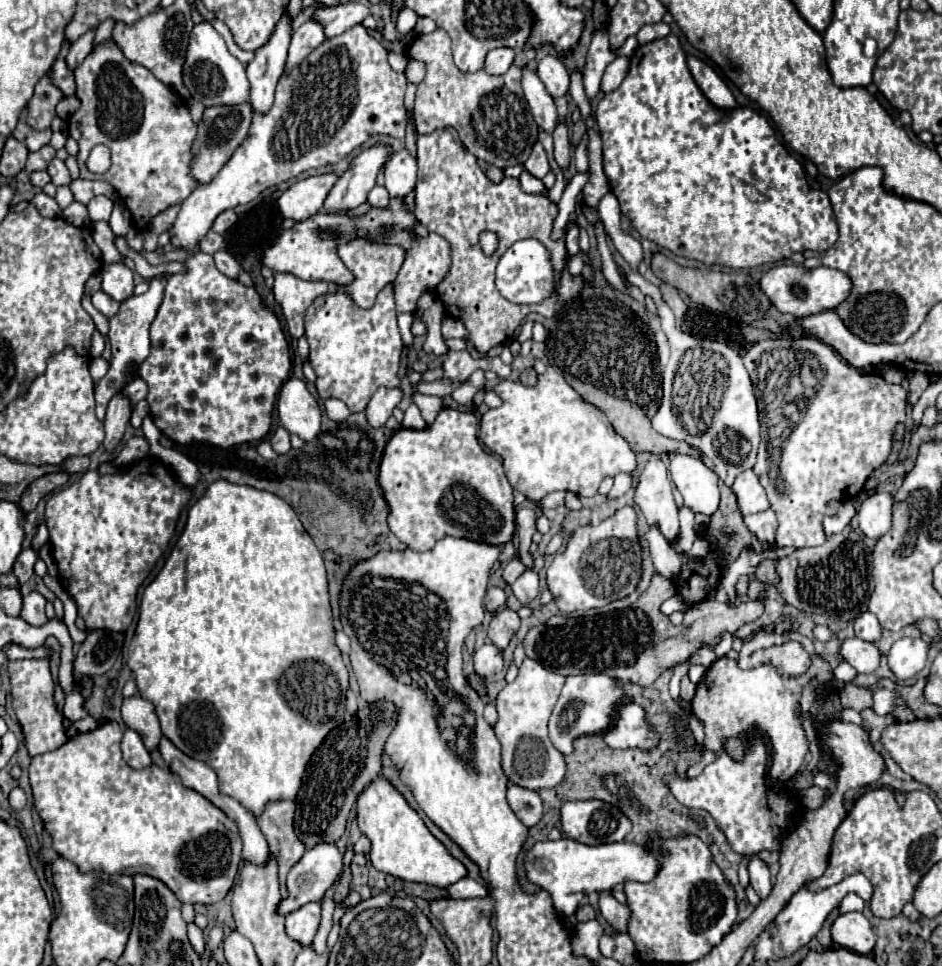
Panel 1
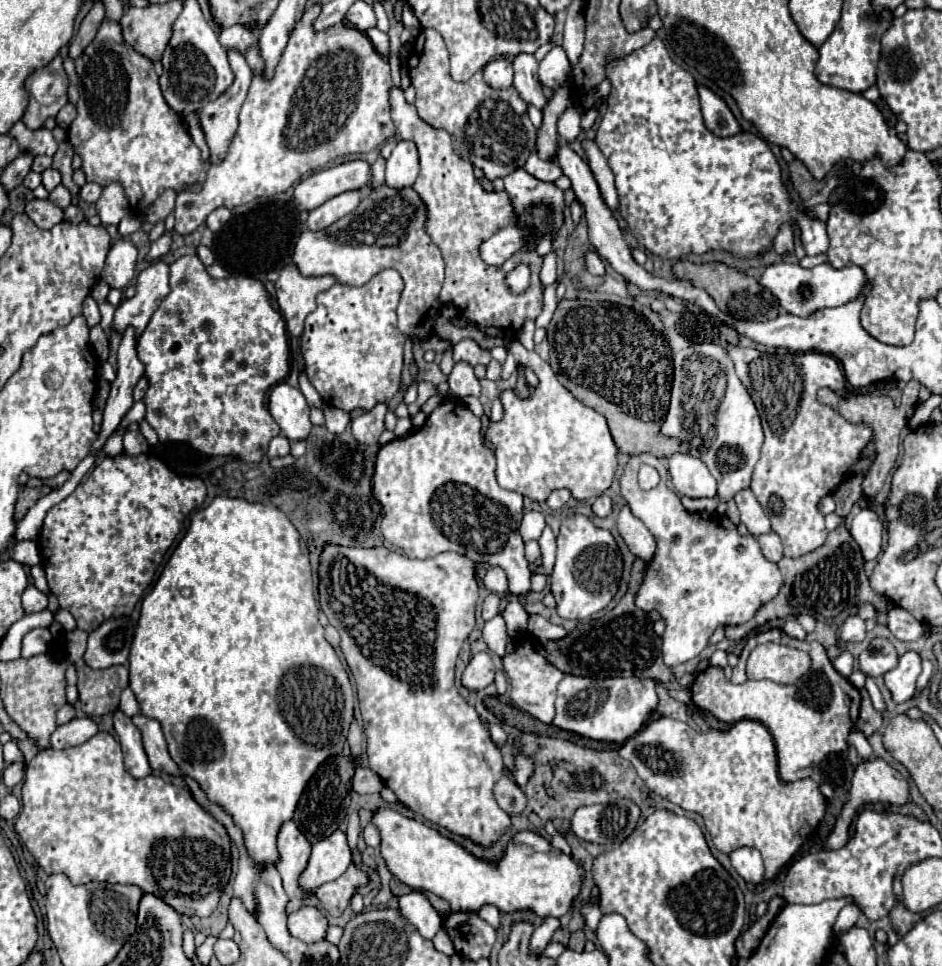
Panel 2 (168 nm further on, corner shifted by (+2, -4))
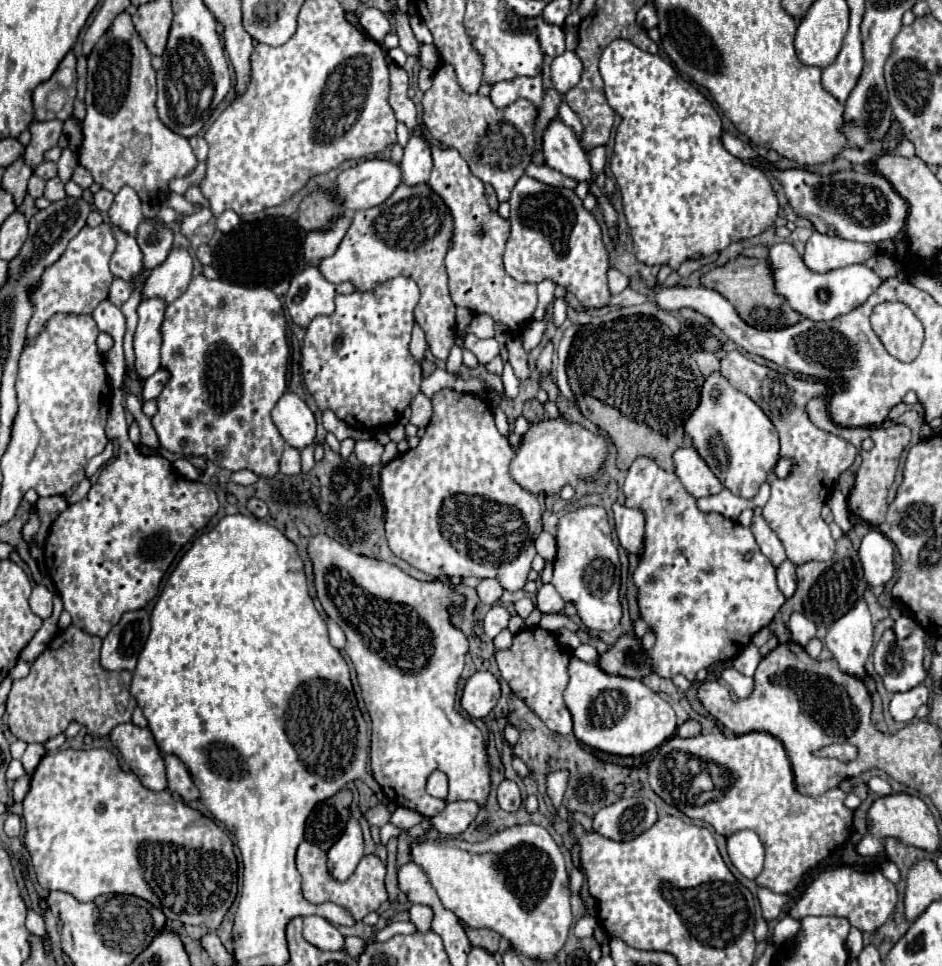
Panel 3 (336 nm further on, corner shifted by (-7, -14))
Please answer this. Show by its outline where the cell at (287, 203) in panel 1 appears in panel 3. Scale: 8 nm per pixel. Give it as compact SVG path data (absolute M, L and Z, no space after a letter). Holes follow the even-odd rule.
M364 160L354 168L344 170L334 182L336 192L344 198L344 210L372 208L382 204L402 182L400 166L392 160Z

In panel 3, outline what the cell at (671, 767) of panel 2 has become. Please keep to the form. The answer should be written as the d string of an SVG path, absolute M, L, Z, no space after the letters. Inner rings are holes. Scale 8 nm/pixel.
M748 732L734 738L726 738L724 734L700 734L686 740L674 736L660 746L658 754L648 764L648 778L652 790L666 804L676 806L692 820L708 822L722 836L730 836L738 830L754 830L766 852L763 870L754 882L776 894L796 890L804 876L850 836L854 812L844 806L848 794L842 788L832 788L818 798L800 794L794 786L794 774L782 742L766 732ZM690 756L726 768L734 782L724 796L704 806L690 806L690 772L686 768Z

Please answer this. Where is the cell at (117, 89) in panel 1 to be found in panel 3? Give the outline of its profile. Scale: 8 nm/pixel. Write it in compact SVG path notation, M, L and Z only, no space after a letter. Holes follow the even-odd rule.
M126 12L114 18L88 56L84 142L78 162L90 170L94 182L112 194L118 194L122 186L132 186L140 198L162 196L168 192L170 180L190 174L198 164L188 140L164 128L156 116L156 70L150 60L152 54Z

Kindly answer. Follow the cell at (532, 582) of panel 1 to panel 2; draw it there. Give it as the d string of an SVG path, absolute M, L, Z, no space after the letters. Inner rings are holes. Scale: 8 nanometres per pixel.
M445 400L431 412L423 428L381 446L373 476L373 494L383 506L381 532L409 558L433 558L445 550L455 550L471 560L483 558L491 566L501 566L507 572L511 594L523 596L531 590L531 570L519 536L523 496L497 484L495 456L483 440L481 420L461 404L459 400Z

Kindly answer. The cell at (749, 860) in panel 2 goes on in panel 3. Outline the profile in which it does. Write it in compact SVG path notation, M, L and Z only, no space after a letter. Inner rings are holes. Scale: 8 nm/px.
M738 830L726 838L726 844L732 864L740 870L740 874L754 880L764 866L764 846L756 832Z

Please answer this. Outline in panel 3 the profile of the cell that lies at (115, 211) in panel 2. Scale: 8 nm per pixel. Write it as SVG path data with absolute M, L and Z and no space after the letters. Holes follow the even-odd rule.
M124 186L116 194L114 204L108 210L108 214L110 214L112 224L116 224L120 230L124 230L124 232L134 236L140 220L144 220L142 210L140 210L140 198L138 198L136 190L130 188L130 186Z

